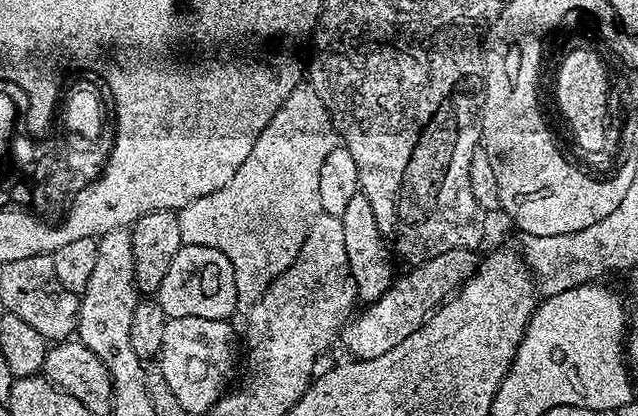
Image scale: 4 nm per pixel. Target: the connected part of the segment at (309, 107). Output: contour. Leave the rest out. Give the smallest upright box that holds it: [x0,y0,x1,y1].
[176,84,338,298]

